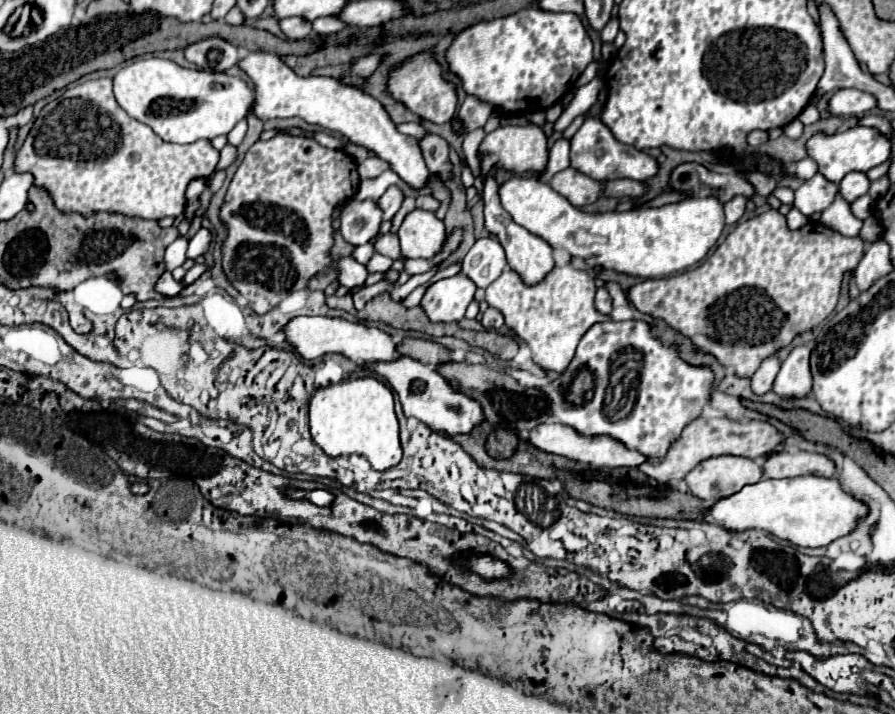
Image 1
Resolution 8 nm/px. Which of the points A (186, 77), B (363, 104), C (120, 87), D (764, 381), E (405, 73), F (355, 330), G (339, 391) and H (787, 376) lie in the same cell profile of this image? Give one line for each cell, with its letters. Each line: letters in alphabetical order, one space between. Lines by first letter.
A C
B
D
E
F
G
H

